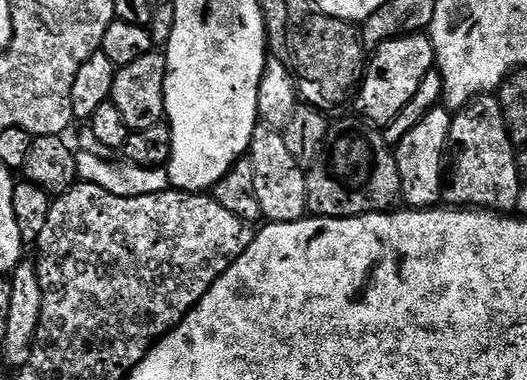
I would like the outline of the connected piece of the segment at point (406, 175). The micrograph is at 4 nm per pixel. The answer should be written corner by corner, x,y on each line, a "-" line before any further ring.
443,106
431,108
422,118
422,122
418,122
418,126
414,126
414,130
410,130
410,134
406,134
406,138
395,145
396,165
402,182
400,195
409,209
431,210
441,203
452,118
453,113

